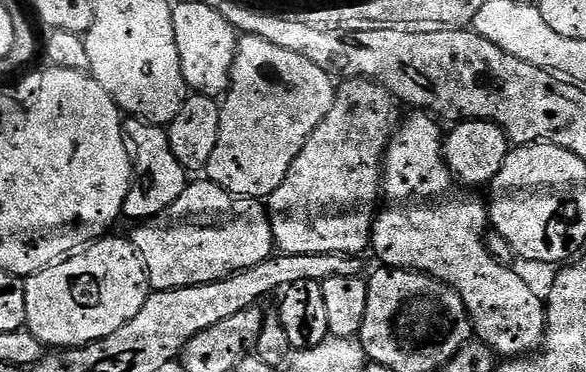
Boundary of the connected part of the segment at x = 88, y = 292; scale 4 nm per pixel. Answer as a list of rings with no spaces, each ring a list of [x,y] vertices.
[[[106,235],[25,280],[25,328],[53,350],[81,348],[119,330],[147,302],[149,275],[132,239]]]

